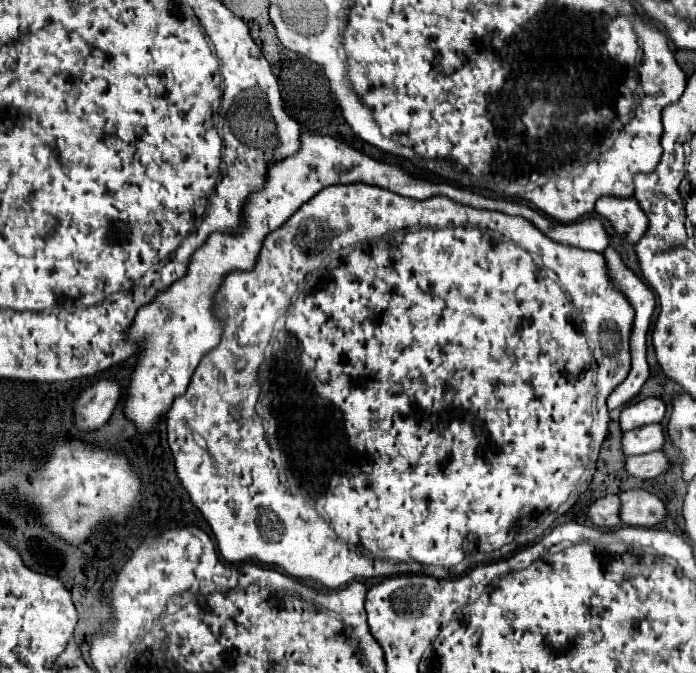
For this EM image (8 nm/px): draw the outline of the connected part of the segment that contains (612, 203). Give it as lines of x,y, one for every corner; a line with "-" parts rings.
601,198
595,204
595,212
607,218
613,230
631,244
637,244
637,240
647,230
647,216
643,216
643,210
639,208
639,204
635,204
635,198

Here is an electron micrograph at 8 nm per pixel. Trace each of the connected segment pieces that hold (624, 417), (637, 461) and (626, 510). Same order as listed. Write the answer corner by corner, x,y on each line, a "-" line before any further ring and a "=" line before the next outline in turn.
645,398
623,408
619,426
623,432
629,432
633,428
657,424
663,418
665,418
665,402
661,398
=
659,450
651,454
639,454
639,456
629,456
625,458
625,470
627,474
639,478
639,480
649,480
659,476
669,468
669,458
=
645,490
621,492
619,500
621,500
619,518
621,518
621,524
625,526
651,528
659,524
665,516
663,502

